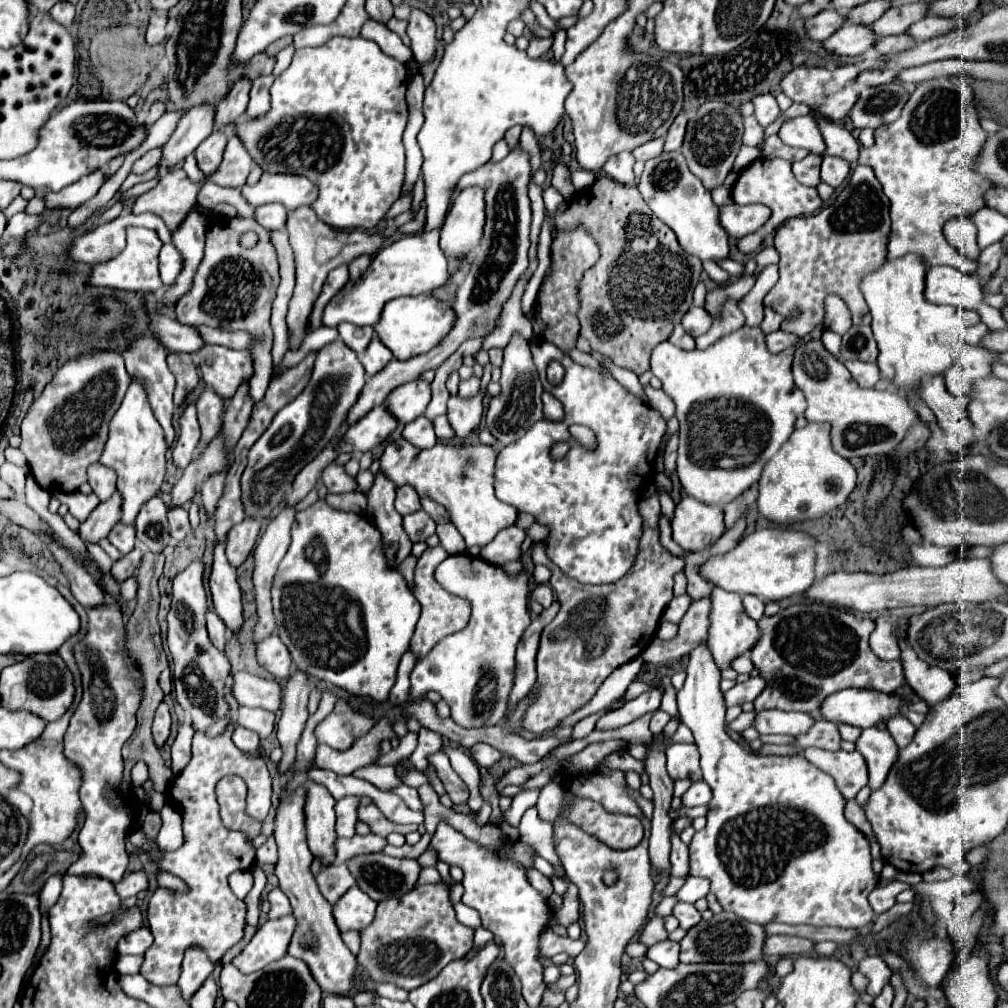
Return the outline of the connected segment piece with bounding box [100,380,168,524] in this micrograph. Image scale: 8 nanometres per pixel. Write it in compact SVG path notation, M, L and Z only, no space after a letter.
M132 380L122 406L116 410L110 422L110 438L100 456L100 462L114 468L118 474L118 490L124 496L120 522L132 524L140 506L162 488L166 476L166 450L168 444L164 440L164 430L152 414L146 390L136 380Z

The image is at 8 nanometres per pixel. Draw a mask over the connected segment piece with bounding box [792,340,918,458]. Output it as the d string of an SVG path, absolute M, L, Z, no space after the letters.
M820 340L802 342L794 350L792 374L796 386L804 392L808 408L804 412L808 422L828 422L832 426L832 450L844 458L856 456L880 456L896 448L896 444L906 436L908 428L918 418L916 410L894 390L874 390L860 388L846 366L836 360Z

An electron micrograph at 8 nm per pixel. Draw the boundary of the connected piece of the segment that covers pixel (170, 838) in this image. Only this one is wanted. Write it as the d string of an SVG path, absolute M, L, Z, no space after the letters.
M166 804L162 810L160 810L160 816L162 816L162 828L160 828L160 834L156 838L158 846L164 850L164 852L170 852L170 850L178 850L182 844L184 844L184 834L182 834L182 816L180 816L180 810L172 804Z

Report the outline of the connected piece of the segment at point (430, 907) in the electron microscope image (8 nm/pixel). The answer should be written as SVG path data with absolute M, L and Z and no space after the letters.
M444 884L416 886L412 892L404 894L398 900L378 902L376 920L360 934L362 934L362 948L358 954L358 964L362 972L368 974L374 982L392 982L408 992L436 978L436 974L440 974L440 970L448 962L464 958L474 948L474 930L456 920L454 906L448 900L448 888Z

